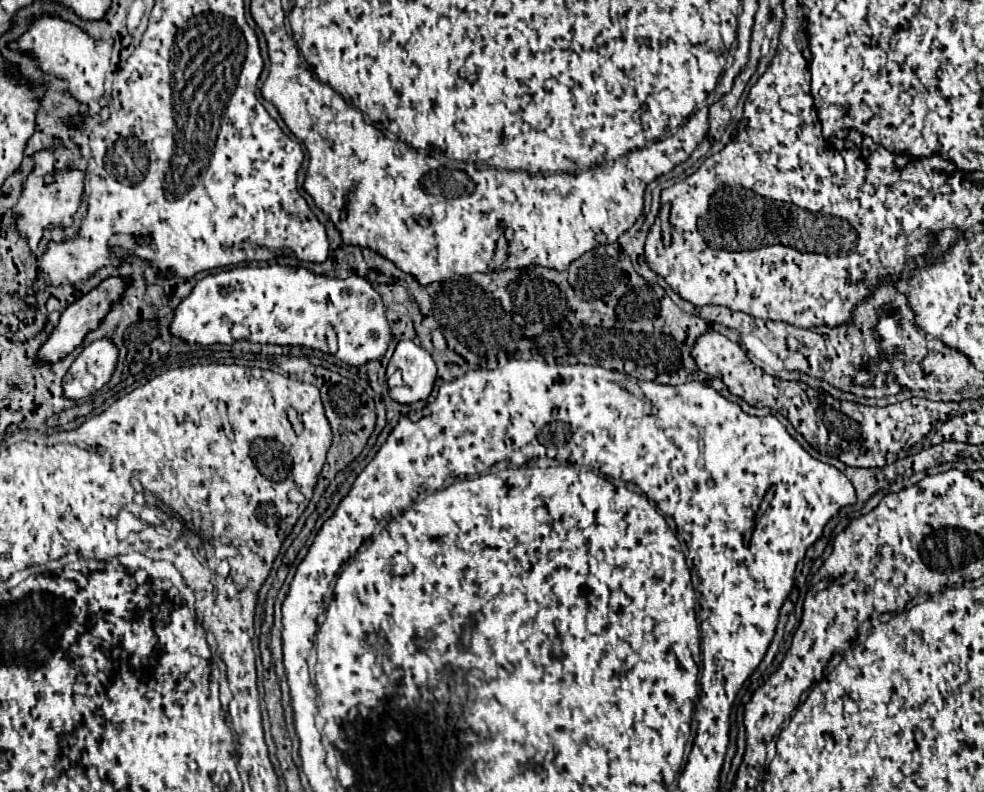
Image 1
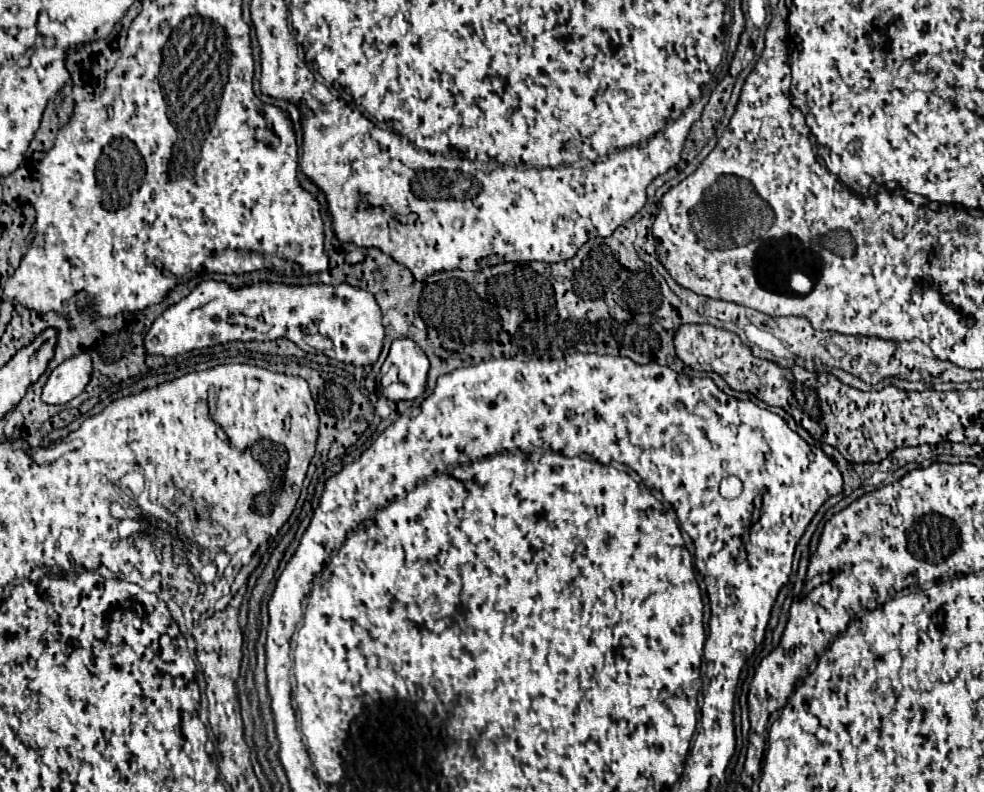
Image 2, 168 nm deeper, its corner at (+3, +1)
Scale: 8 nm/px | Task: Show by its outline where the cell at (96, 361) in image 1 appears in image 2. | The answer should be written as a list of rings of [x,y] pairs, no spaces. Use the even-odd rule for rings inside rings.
[[[82,352],[56,366],[42,390],[42,400],[48,404],[66,404],[88,386],[92,378],[92,358]]]

